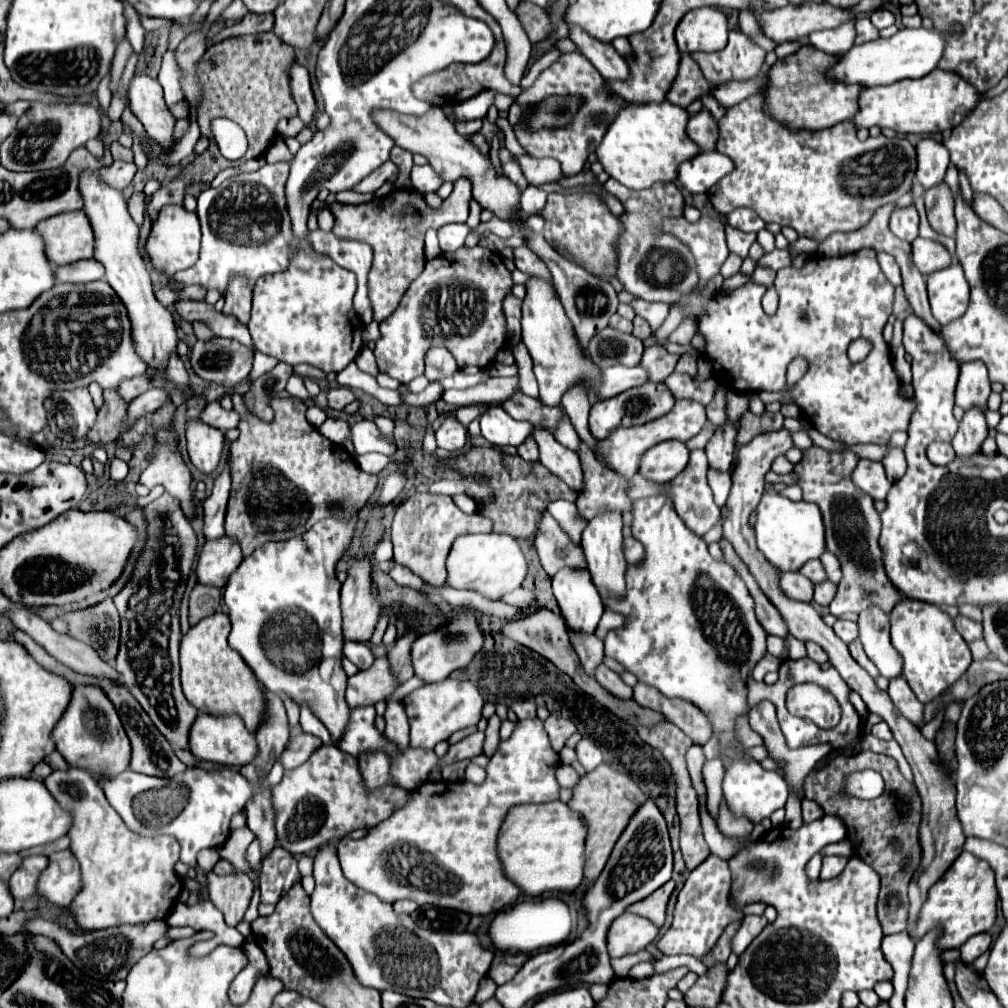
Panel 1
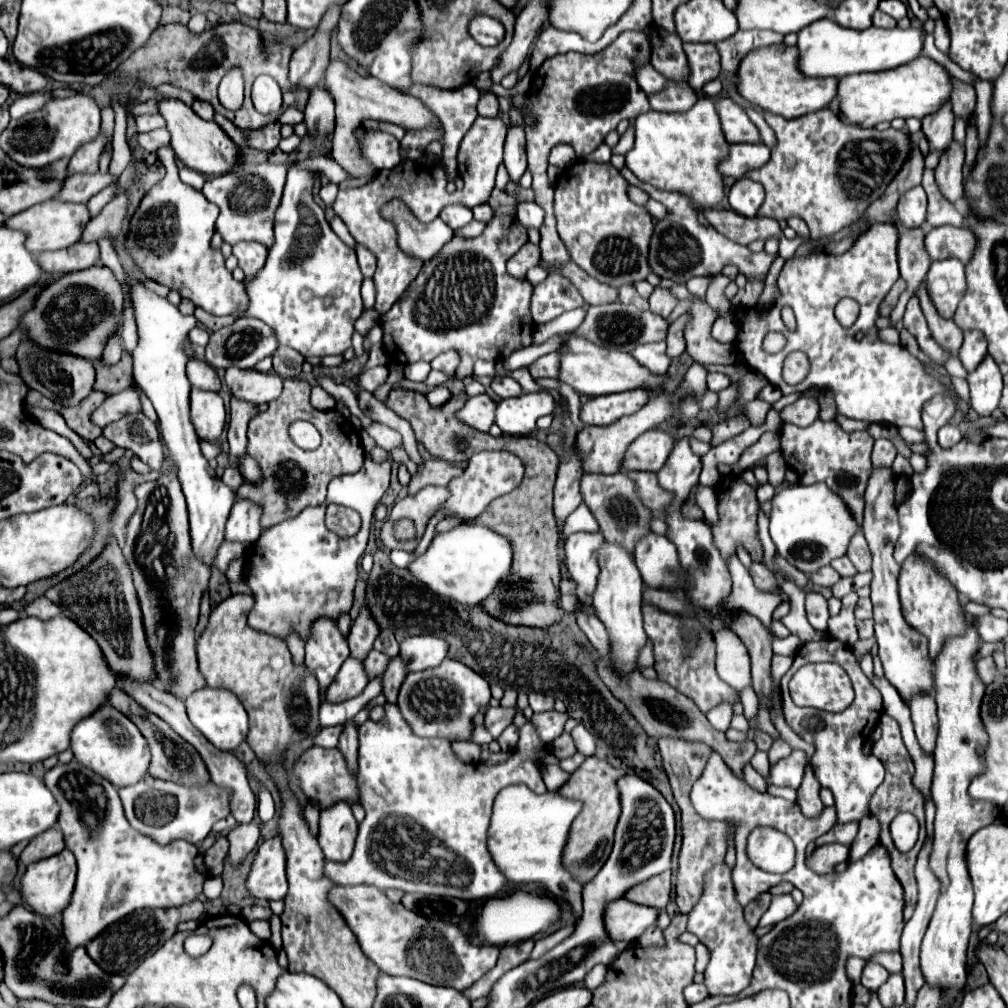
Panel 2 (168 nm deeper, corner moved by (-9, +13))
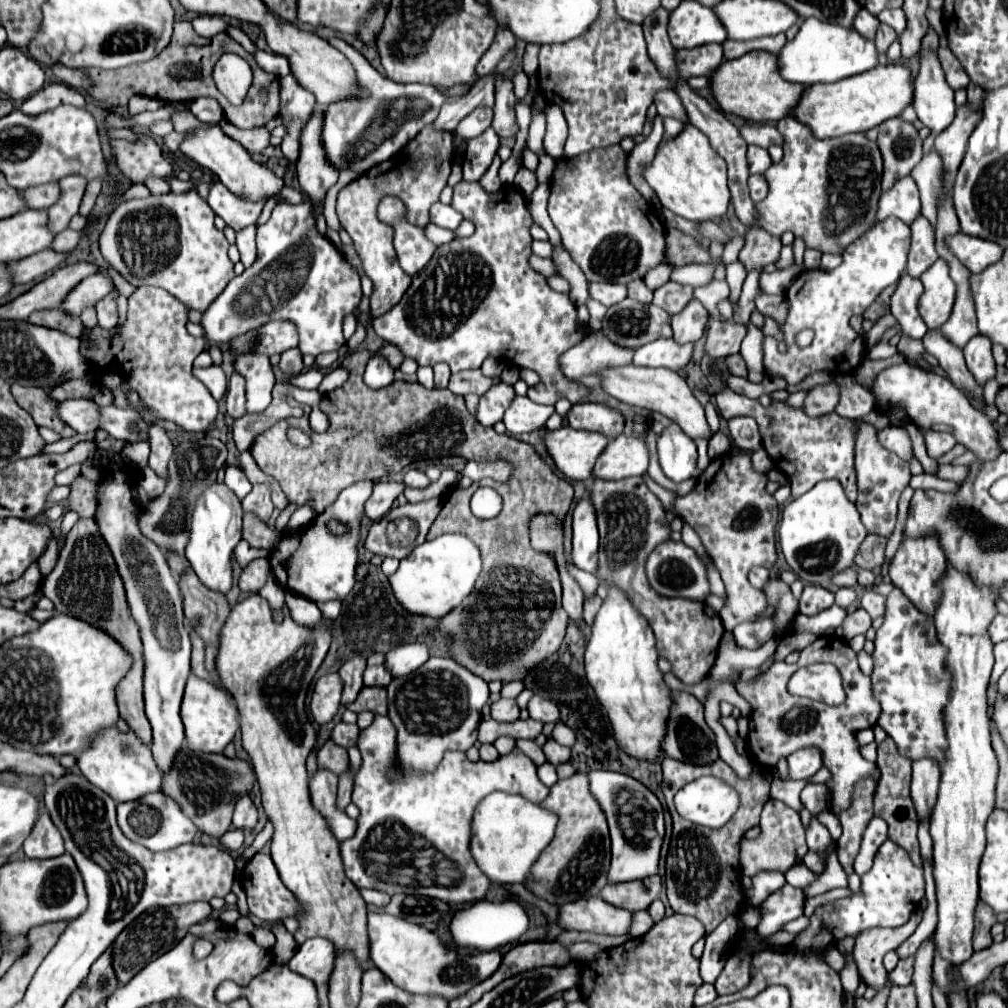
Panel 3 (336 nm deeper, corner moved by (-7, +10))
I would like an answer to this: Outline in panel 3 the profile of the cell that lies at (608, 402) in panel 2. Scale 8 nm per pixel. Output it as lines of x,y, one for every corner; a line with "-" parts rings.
576,403
568,411
568,423
572,429
598,431
614,439
624,431
626,419
620,409
608,407
604,403

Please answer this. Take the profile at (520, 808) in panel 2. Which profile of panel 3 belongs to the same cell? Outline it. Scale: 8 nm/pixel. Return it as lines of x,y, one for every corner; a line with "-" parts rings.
490,793
478,805
474,815
470,851
482,871
494,883
526,883
532,873
532,865
538,861
540,853
554,839
554,831
558,825
558,815
554,811
536,805
522,795
510,793

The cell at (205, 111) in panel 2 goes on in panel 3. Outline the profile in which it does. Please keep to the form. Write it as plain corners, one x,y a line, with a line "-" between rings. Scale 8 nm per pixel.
196,99
190,103
190,111
202,123
216,125
222,119
222,109
216,99

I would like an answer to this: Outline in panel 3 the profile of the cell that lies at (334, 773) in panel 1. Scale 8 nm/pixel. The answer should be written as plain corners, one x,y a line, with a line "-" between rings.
326,741
320,747
320,751
316,753
316,761
318,761
318,769
328,769
334,775
338,775
338,773
346,771
346,767
348,767
348,753
346,753
346,749

